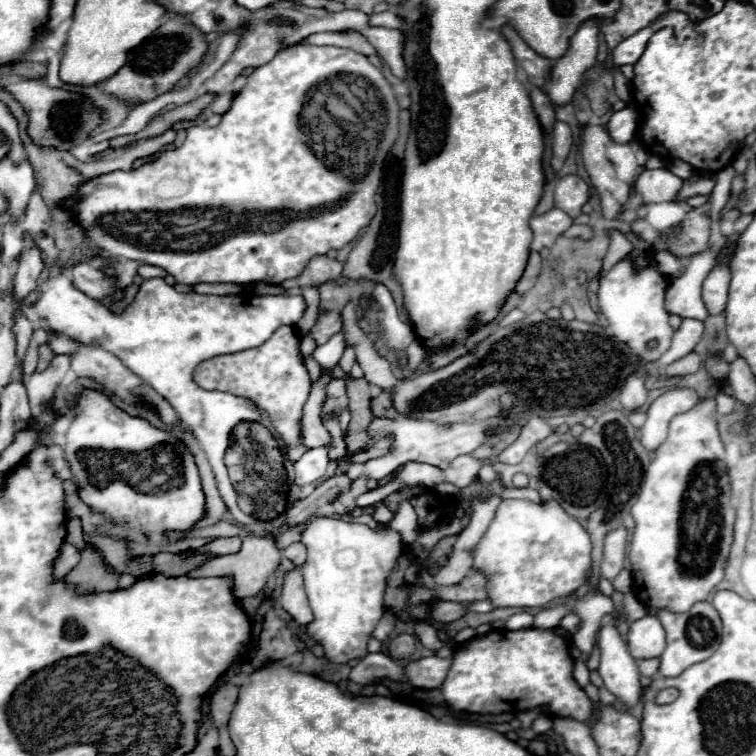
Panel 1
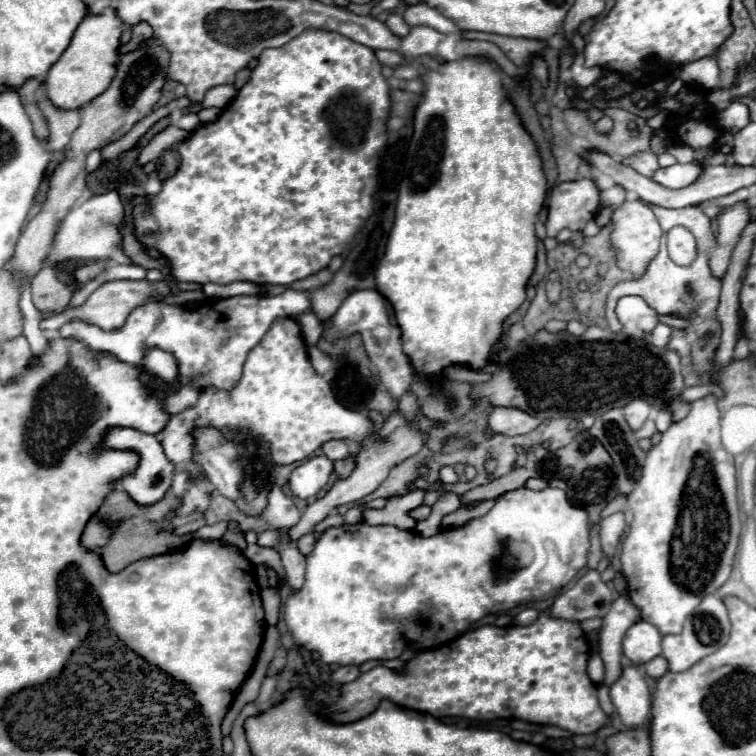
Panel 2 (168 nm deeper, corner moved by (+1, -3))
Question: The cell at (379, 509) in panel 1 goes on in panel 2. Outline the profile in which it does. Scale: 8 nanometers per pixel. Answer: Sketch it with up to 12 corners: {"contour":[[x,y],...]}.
{"contour":[[424,490],[386,498],[384,508],[364,510],[368,524],[392,524],[414,530],[410,512]]}

